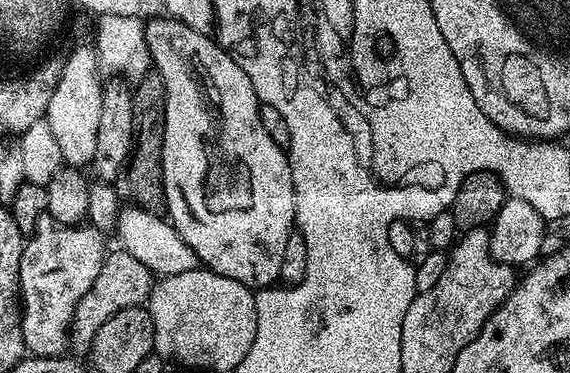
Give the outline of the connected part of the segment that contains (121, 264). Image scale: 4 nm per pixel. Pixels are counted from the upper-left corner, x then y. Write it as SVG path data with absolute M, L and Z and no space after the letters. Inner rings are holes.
M120 250L110 251L99 270L99 278L95 278L95 282L91 284L91 290L79 302L73 315L72 351L77 354L88 353L93 347L93 339L99 326L103 326L115 314L119 314L119 310L142 307L152 294L154 283L154 272L149 270L143 262L131 258L131 254Z

